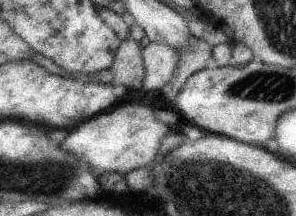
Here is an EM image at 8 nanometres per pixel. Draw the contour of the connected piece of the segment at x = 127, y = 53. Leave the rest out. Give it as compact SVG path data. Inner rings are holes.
M130 37L120 41L109 70L114 76L110 81L113 86L122 85L126 90L141 89L144 70L140 43Z

